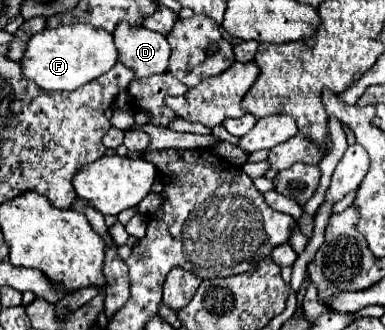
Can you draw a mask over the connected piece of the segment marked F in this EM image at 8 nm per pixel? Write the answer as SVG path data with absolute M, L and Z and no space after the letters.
M67 24L29 38L23 58L19 60L23 76L33 80L41 90L77 90L79 86L99 78L117 62L117 48L113 36L89 24Z

